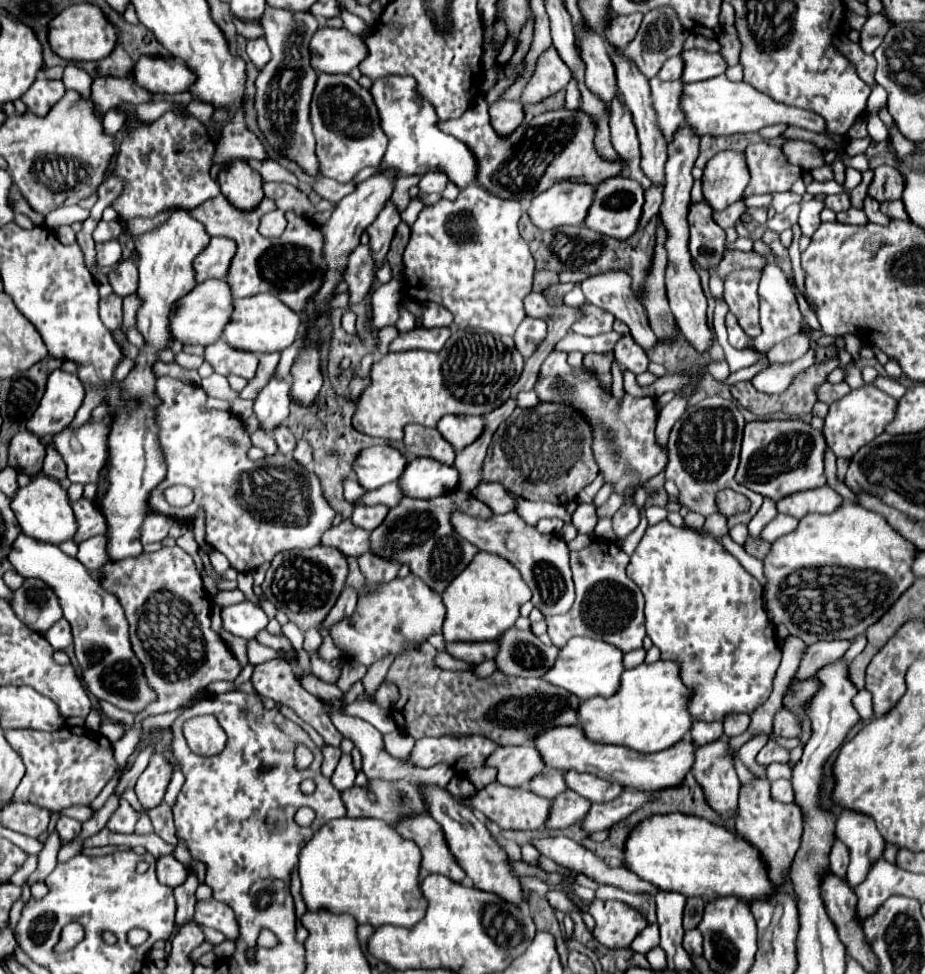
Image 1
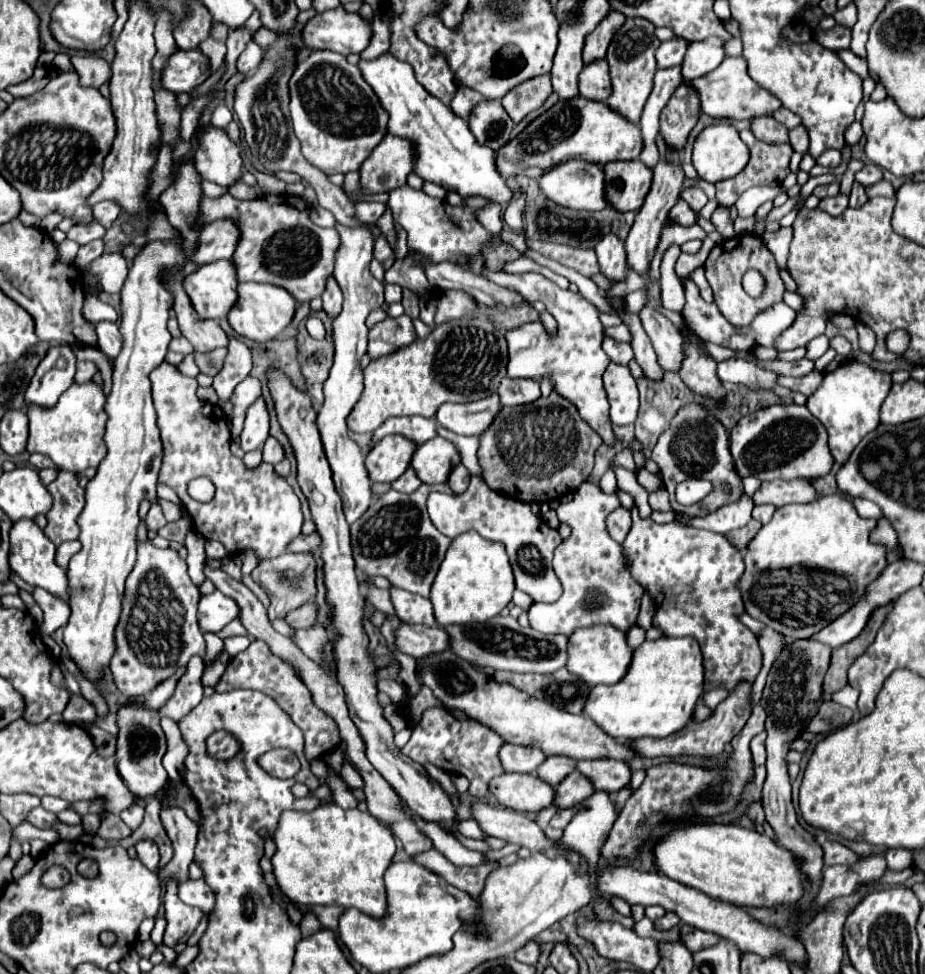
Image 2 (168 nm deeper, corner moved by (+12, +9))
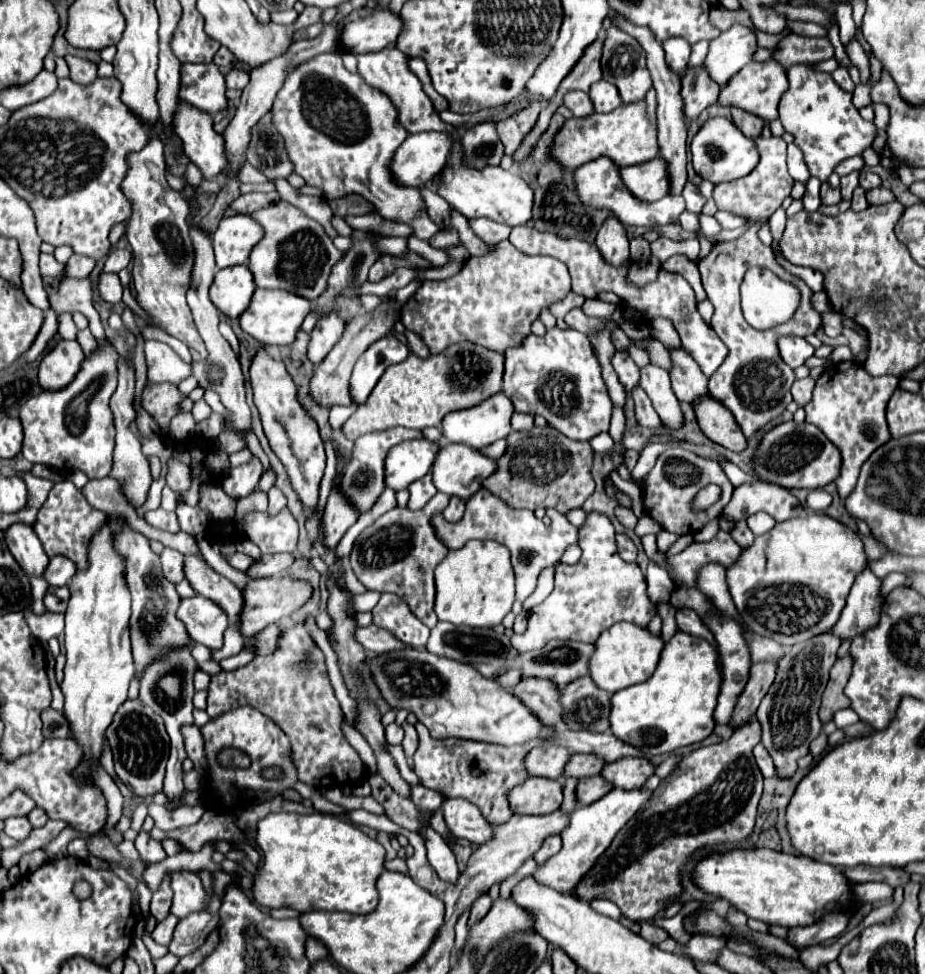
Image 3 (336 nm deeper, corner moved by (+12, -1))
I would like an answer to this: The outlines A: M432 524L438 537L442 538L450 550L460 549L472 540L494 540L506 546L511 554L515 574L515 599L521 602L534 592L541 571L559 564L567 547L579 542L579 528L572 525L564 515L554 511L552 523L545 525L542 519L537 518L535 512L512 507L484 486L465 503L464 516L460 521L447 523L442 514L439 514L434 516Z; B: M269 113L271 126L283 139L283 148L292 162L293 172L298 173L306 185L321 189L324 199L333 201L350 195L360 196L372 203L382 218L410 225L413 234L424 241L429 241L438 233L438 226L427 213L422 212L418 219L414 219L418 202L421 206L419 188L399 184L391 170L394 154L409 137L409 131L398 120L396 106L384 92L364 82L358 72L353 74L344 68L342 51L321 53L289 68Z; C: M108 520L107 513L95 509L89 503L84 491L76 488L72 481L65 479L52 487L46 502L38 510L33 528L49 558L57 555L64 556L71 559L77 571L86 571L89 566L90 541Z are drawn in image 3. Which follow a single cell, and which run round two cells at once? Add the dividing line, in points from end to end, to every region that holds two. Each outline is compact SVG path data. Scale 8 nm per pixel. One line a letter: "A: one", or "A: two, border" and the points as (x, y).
A: one
B: one
C: one

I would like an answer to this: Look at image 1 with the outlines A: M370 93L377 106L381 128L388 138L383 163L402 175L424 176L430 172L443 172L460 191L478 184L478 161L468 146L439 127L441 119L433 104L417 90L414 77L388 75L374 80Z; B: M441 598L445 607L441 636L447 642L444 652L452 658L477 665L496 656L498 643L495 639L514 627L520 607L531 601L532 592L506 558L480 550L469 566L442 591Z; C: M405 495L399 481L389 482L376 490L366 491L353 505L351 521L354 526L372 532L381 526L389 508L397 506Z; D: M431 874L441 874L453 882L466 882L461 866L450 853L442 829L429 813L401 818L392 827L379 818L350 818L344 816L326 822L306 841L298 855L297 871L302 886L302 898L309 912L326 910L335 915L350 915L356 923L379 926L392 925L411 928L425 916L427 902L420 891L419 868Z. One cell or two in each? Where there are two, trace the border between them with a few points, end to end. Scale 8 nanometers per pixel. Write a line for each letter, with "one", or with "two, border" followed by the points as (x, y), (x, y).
A: one
B: two, border (494, 641), (450, 641), (447, 643)
C: two, border (356, 503), (366, 505), (383, 503), (389, 507)
D: two, border (392, 827), (404, 837), (408, 837), (417, 846), (421, 856), (419, 862), (421, 866)

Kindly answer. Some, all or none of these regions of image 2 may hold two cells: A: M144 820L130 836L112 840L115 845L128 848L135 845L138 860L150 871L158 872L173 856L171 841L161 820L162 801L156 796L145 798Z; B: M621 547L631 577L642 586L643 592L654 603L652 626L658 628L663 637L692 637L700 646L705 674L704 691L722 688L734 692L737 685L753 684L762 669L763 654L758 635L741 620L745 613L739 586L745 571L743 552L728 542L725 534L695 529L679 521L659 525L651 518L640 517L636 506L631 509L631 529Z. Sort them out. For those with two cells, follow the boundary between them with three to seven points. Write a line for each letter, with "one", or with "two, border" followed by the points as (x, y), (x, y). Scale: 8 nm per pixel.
A: two, border (134, 844), (140, 839), (151, 840), (157, 846), (160, 858), (159, 869)
B: one

